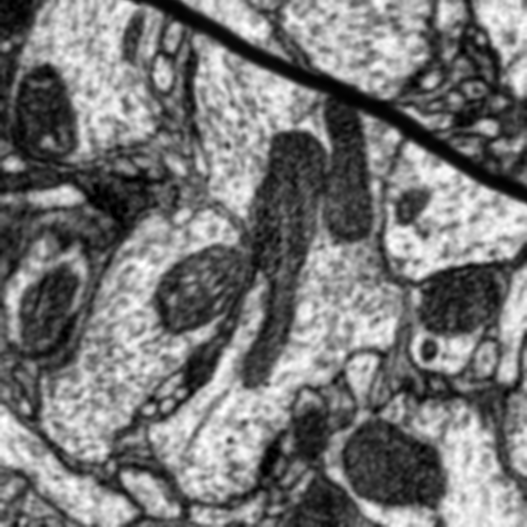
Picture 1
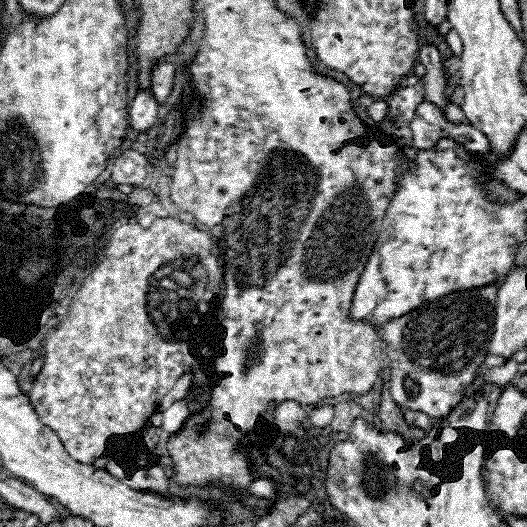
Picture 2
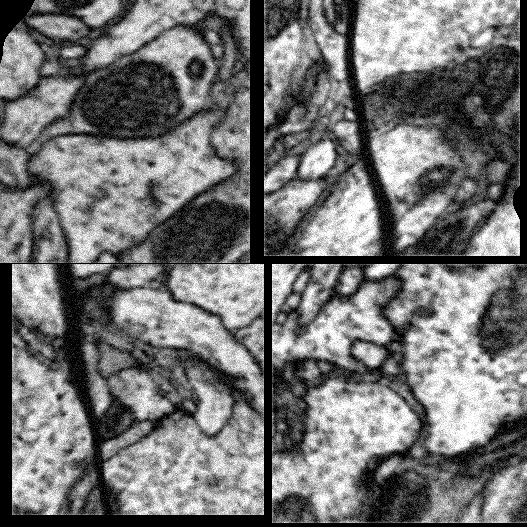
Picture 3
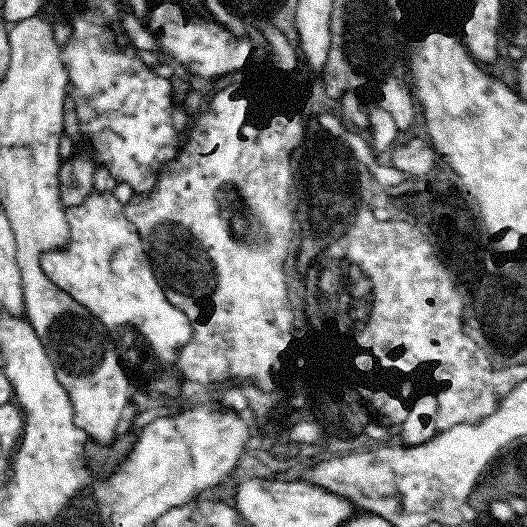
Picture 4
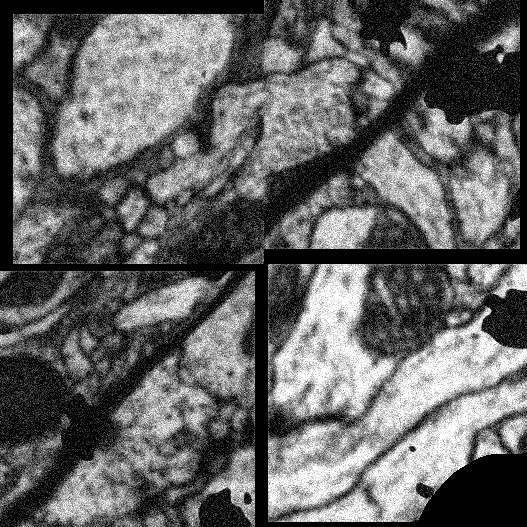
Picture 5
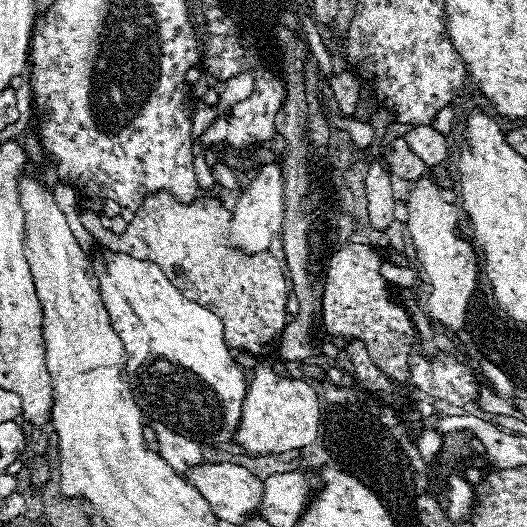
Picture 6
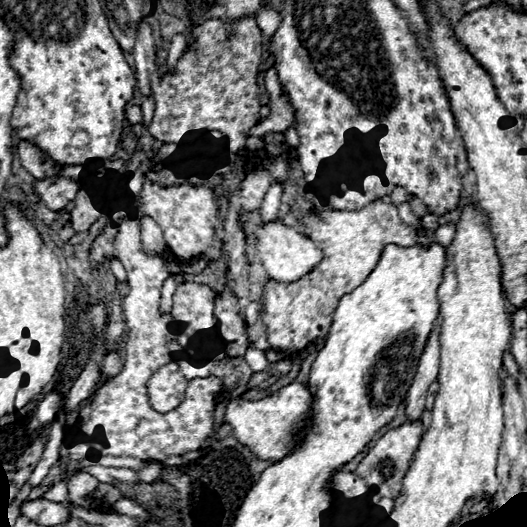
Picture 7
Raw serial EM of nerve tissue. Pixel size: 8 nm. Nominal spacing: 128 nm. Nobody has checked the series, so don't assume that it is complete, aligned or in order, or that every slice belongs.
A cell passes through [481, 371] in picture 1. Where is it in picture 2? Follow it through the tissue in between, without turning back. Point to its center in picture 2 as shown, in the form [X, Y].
[501, 377]

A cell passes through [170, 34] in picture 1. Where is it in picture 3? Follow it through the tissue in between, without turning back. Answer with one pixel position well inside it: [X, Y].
[282, 172]

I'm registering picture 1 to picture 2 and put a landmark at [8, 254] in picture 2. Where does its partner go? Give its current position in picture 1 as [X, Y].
[10, 232]

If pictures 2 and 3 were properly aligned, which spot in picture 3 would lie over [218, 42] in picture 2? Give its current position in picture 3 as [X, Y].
[476, 469]

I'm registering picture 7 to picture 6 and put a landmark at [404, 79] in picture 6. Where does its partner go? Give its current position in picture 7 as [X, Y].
[80, 115]

